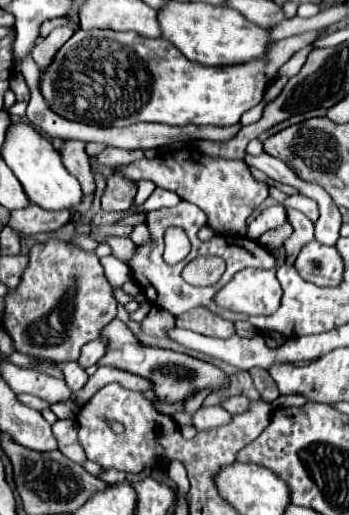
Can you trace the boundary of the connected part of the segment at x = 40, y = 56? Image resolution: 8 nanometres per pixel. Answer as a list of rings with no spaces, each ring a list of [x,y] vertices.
[[[55,28],[45,40],[41,40],[41,42],[33,48],[31,56],[33,56],[33,60],[37,62],[37,66],[39,66],[41,72],[45,72],[45,70],[49,68],[49,64],[53,64],[55,54],[59,52],[59,48],[61,48],[71,36],[73,36],[73,30],[71,30],[71,28]]]

